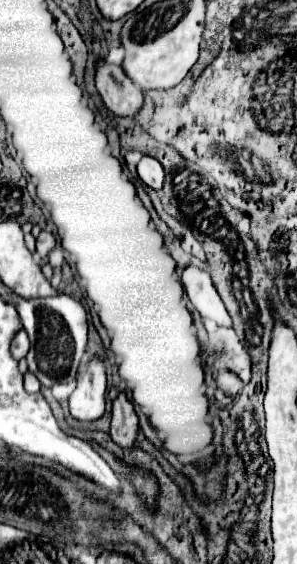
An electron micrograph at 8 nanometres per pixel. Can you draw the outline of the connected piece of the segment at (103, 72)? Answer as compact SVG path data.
M98 60L96 88L110 112L116 116L136 116L142 108L142 90L124 74L122 66Z

